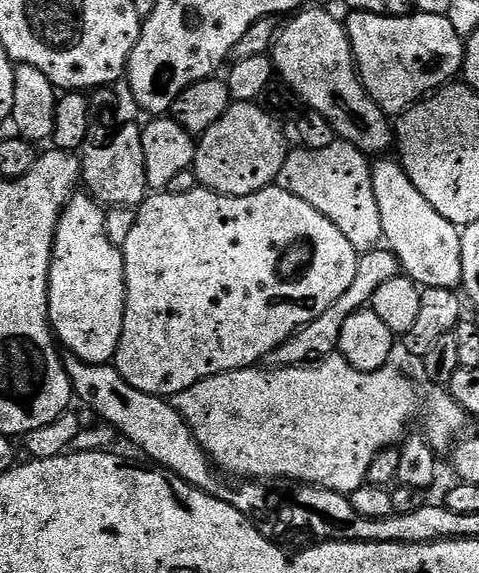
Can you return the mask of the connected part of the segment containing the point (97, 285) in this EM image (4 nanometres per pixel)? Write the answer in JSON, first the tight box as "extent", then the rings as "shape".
{"extent":[48,195,126,365],"shape":[[[89,195],[71,197],[56,227],[48,303],[54,336],[63,350],[93,365],[113,362],[126,310],[126,268],[121,248],[108,239],[103,206]]]}

